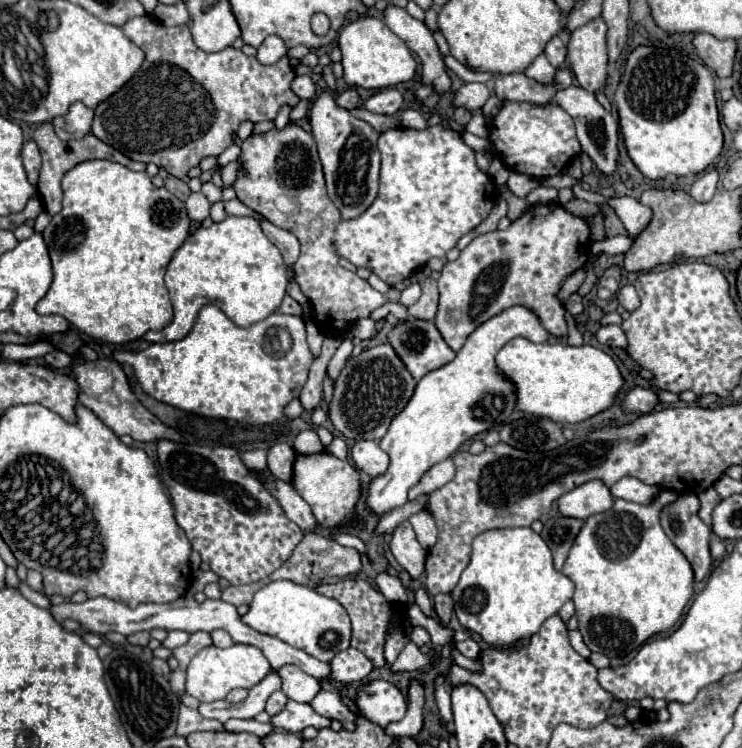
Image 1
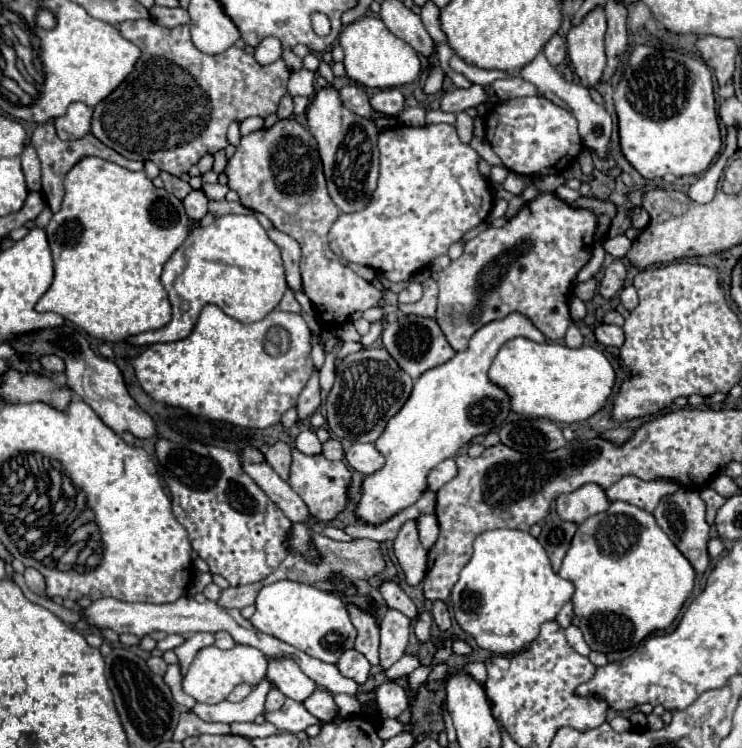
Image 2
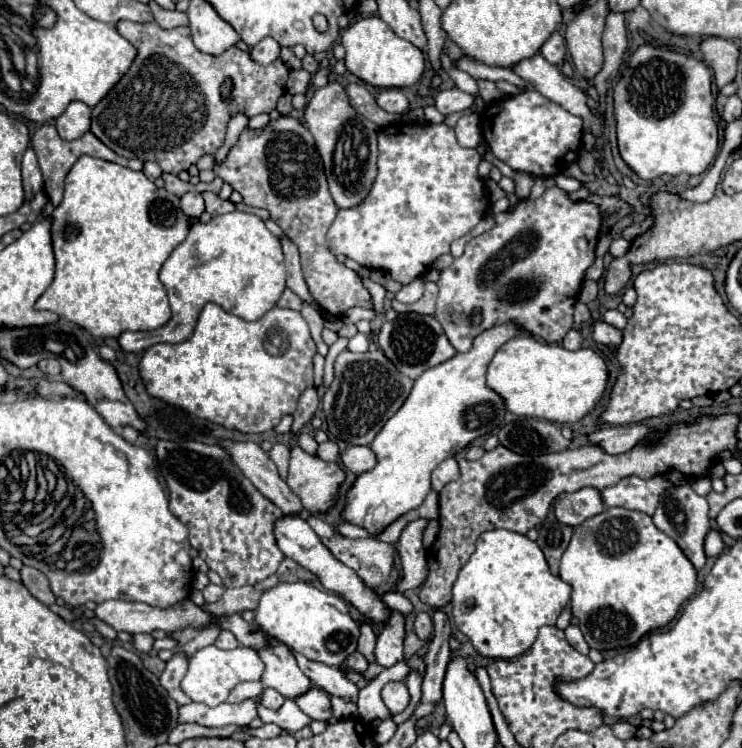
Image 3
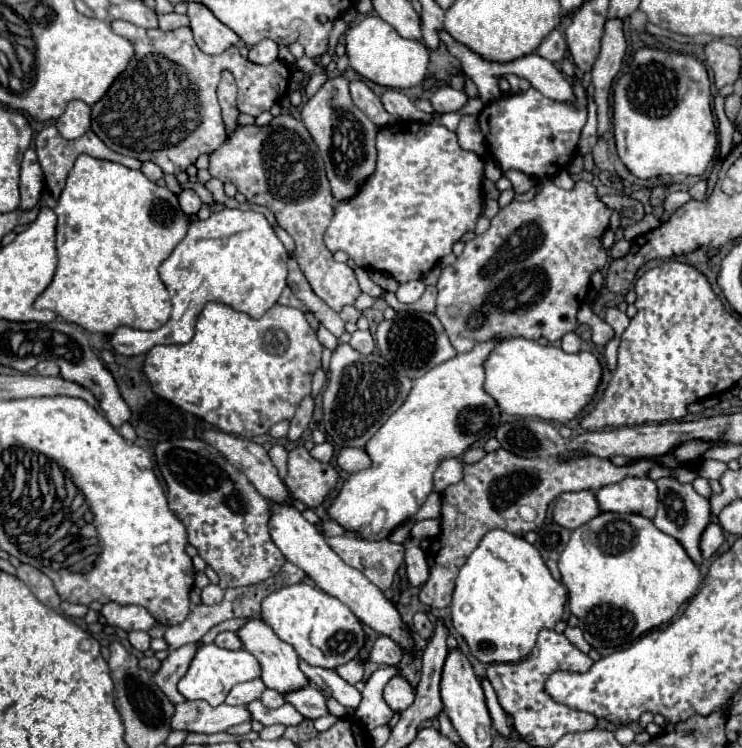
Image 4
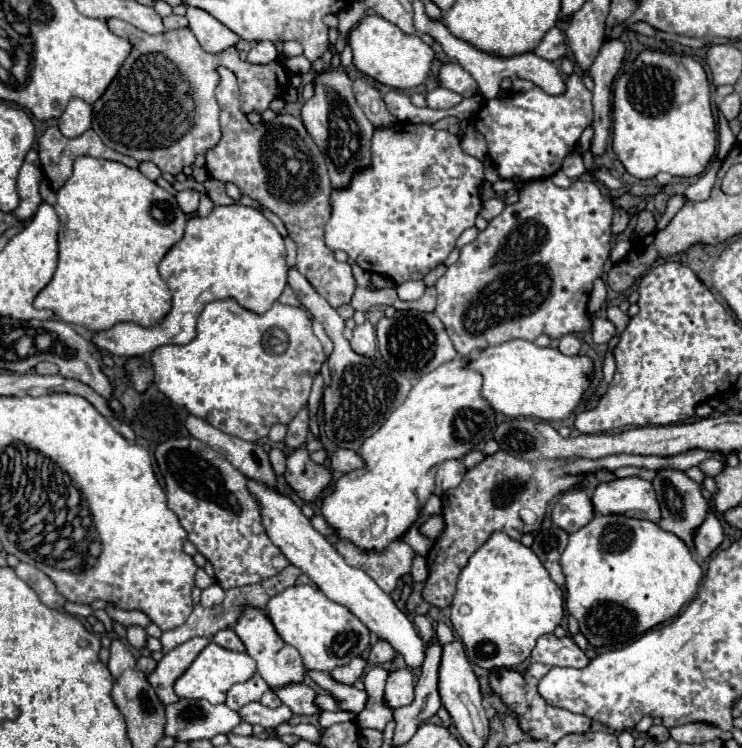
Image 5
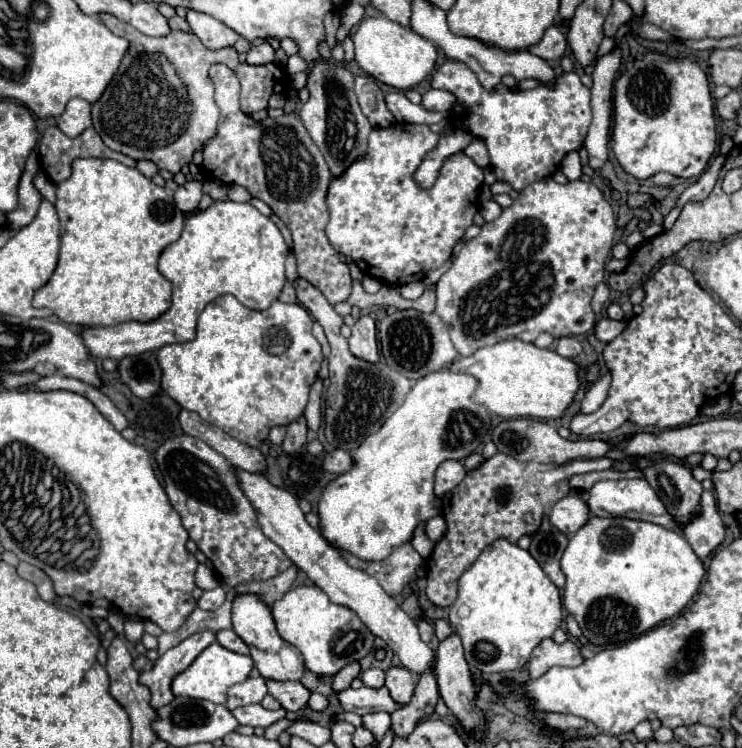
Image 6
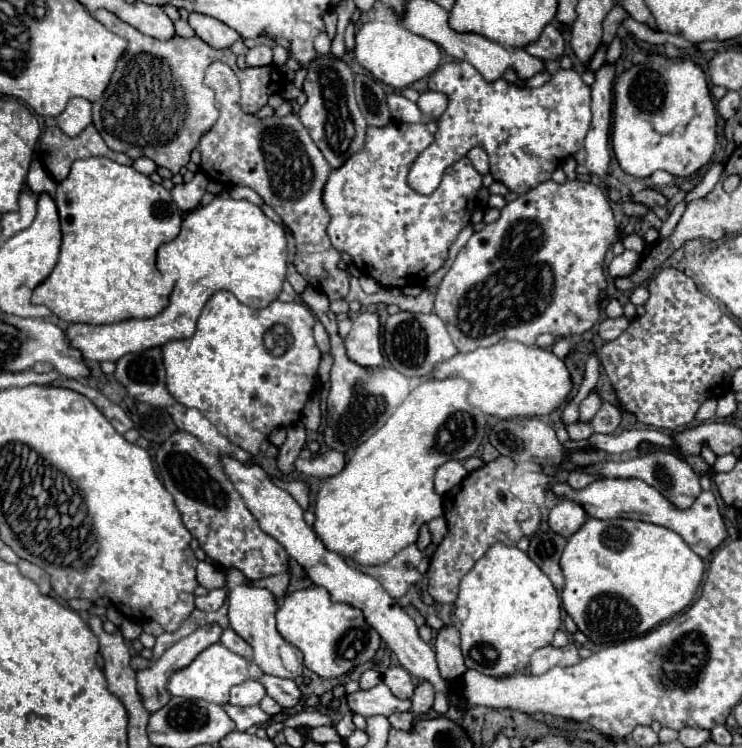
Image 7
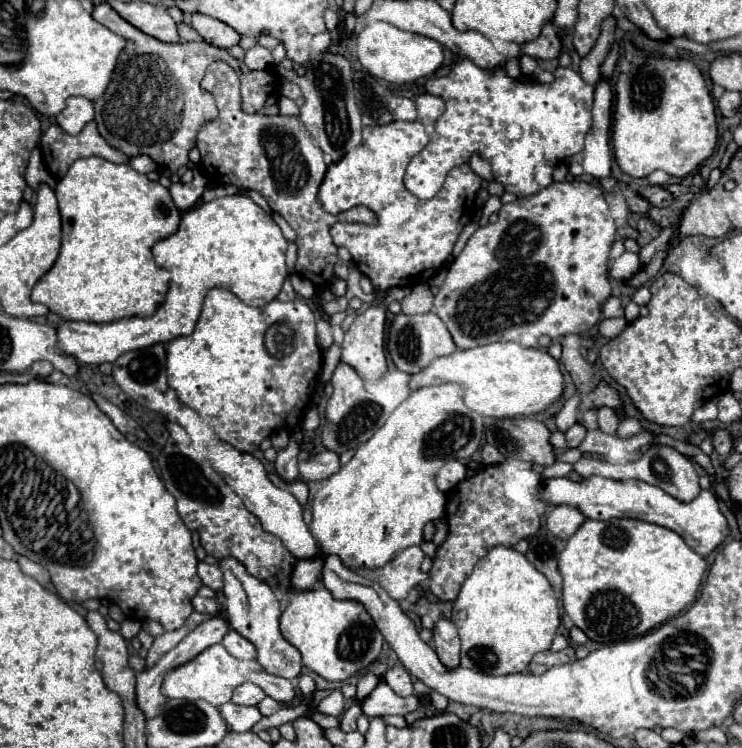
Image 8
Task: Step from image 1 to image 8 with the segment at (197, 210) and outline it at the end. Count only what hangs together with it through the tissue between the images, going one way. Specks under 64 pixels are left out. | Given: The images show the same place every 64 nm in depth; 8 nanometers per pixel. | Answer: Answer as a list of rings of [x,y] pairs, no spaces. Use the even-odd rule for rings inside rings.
[[[200,169],[194,170],[194,180],[190,184],[172,184],[170,186],[170,194],[174,198],[174,204],[180,208],[180,210],[188,210],[192,206],[196,206],[200,202],[200,196],[202,192],[206,190],[206,184],[208,179]]]

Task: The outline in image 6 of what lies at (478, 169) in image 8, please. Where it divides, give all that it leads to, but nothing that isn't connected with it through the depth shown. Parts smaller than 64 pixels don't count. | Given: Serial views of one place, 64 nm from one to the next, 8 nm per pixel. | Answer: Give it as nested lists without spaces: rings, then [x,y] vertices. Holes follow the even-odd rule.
[[[476,138],[466,150],[464,150],[464,154],[466,156],[470,156],[480,168],[488,168],[488,150],[486,150],[486,146],[484,146],[484,142],[480,140],[480,138]]]

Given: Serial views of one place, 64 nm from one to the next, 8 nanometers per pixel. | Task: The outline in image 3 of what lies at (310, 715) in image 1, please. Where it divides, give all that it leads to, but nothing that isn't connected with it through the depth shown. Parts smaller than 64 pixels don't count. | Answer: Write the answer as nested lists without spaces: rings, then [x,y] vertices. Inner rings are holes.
[[[286,700],[278,710],[268,710],[264,708],[262,704],[256,706],[258,710],[258,718],[268,724],[278,724],[282,730],[288,730],[288,732],[296,732],[296,730],[302,730],[304,726],[308,726],[312,720],[296,706],[294,700]]]

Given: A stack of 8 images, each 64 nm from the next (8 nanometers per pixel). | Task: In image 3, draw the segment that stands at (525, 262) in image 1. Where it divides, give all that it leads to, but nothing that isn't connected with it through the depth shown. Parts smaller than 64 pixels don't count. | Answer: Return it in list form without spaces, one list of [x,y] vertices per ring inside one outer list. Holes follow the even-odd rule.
[[[558,186],[546,188],[546,192],[536,200],[518,200],[514,208],[496,214],[494,228],[472,238],[466,244],[464,254],[440,272],[436,318],[442,324],[450,344],[458,352],[468,352],[478,334],[498,324],[516,324],[534,338],[560,342],[574,326],[574,304],[578,300],[584,274],[596,260],[600,228],[600,208],[588,200],[572,200],[568,192]]]

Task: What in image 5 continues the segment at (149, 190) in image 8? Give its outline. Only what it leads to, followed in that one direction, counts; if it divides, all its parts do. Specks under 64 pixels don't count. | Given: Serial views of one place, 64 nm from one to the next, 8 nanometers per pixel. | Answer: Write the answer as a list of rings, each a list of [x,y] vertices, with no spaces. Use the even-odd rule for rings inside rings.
[[[78,156],[74,160],[74,172],[72,176],[66,180],[66,184],[58,190],[58,202],[54,206],[58,218],[60,218],[60,234],[58,234],[58,244],[60,244],[60,256],[58,256],[58,268],[50,280],[50,284],[34,298],[34,308],[48,308],[52,310],[56,316],[60,316],[60,320],[68,322],[68,324],[78,324],[84,326],[88,330],[108,330],[118,322],[134,322],[140,326],[156,326],[164,320],[164,316],[170,312],[172,308],[172,300],[170,300],[170,288],[168,284],[160,278],[158,274],[158,264],[164,258],[164,254],[182,238],[184,228],[186,228],[186,220],[188,216],[178,208],[176,198],[166,192],[164,188],[160,188],[158,184],[154,184],[152,180],[148,180],[140,170],[128,168],[120,162],[112,162],[112,160],[98,160],[92,156]]]

